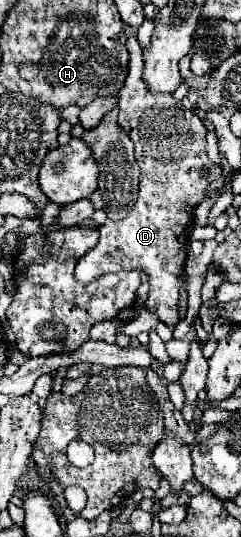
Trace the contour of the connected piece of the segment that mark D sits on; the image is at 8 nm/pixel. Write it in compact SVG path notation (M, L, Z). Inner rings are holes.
M125 26L125 32L129 34L129 74L123 90L117 94L117 124L129 134L135 146L135 160L141 168L139 196L125 220L105 220L99 226L99 244L77 262L75 278L81 282L93 282L101 274L115 270L145 270L149 280L149 298L145 308L169 328L175 328L175 324L179 324L179 278L185 278L187 240L193 224L193 212L205 198L205 188L209 186L207 178L219 178L223 172L207 158L207 130L199 116L189 112L171 94L161 96L145 90L145 82L141 82L143 54L137 36L131 34L135 30L137 28L133 26ZM205 170L209 176L201 178L201 172Z

